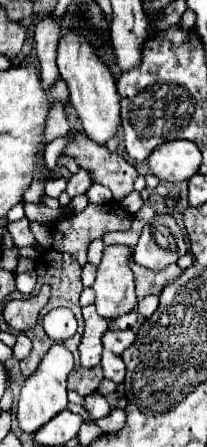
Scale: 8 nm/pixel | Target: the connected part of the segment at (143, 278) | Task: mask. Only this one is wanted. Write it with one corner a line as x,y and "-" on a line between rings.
130,262
130,268
134,270
134,276
136,276
136,296
138,300
142,300
144,296
160,296
162,290
174,282
176,278
182,276
182,268
178,264
172,264
170,268
164,268
164,272
150,272
148,268
142,268
134,262

